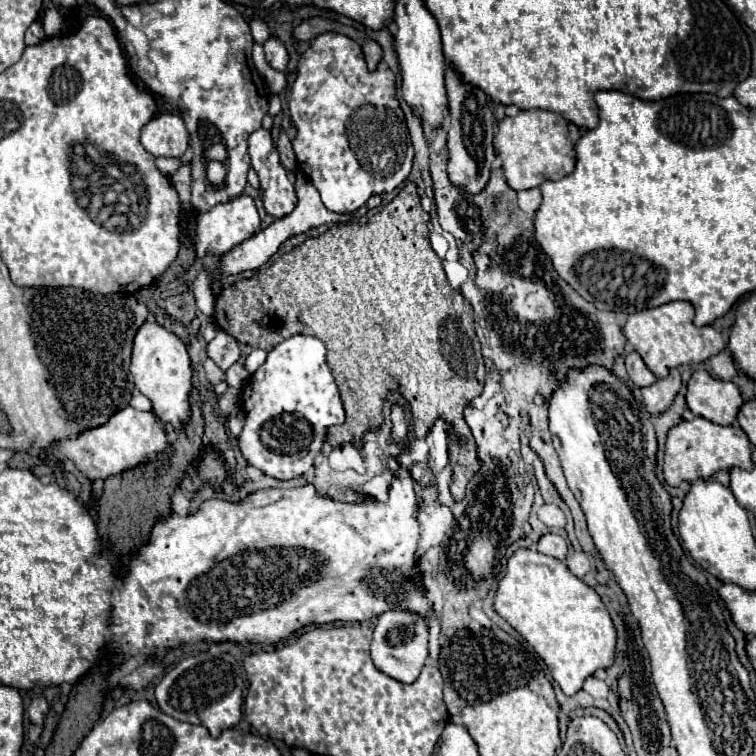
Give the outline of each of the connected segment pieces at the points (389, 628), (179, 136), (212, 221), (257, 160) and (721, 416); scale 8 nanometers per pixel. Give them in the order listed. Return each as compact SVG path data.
M386 611L378 617L372 637L372 661L388 677L400 683L414 683L428 659L428 623L412 611Z
M178 115L154 117L142 129L142 145L154 157L182 157L188 149L188 131Z
M240 195L228 203L216 205L206 213L200 213L196 219L196 255L206 257L206 255L224 255L238 243L246 241L252 237L262 225L262 219L258 215L256 203L248 195Z
M262 127L256 129L248 139L248 153L252 159L252 167L260 177L266 213L276 219L286 217L296 209L298 199L286 169L280 165L280 157L270 131Z
M694 371L688 381L686 403L694 415L718 425L734 425L744 399L734 383L714 379L708 371Z

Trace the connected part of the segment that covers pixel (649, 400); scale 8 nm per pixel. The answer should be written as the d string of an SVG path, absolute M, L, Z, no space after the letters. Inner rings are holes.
M672 369L668 377L658 379L654 385L640 389L644 403L646 403L646 411L650 415L660 415L664 411L670 409L670 405L674 403L676 395L680 393L682 381L680 381L680 371Z

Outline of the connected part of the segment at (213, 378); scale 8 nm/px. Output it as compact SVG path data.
M210 357L204 361L204 369L206 369L206 377L208 377L208 381L210 381L212 385L216 385L218 381L224 379L224 373L216 367L216 363L214 363Z

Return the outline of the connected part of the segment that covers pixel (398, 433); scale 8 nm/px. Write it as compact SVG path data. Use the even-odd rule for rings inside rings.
M398 405L392 407L392 423L394 423L392 437L396 443L402 443L406 439L406 433L408 433L408 421L406 421L404 411Z

